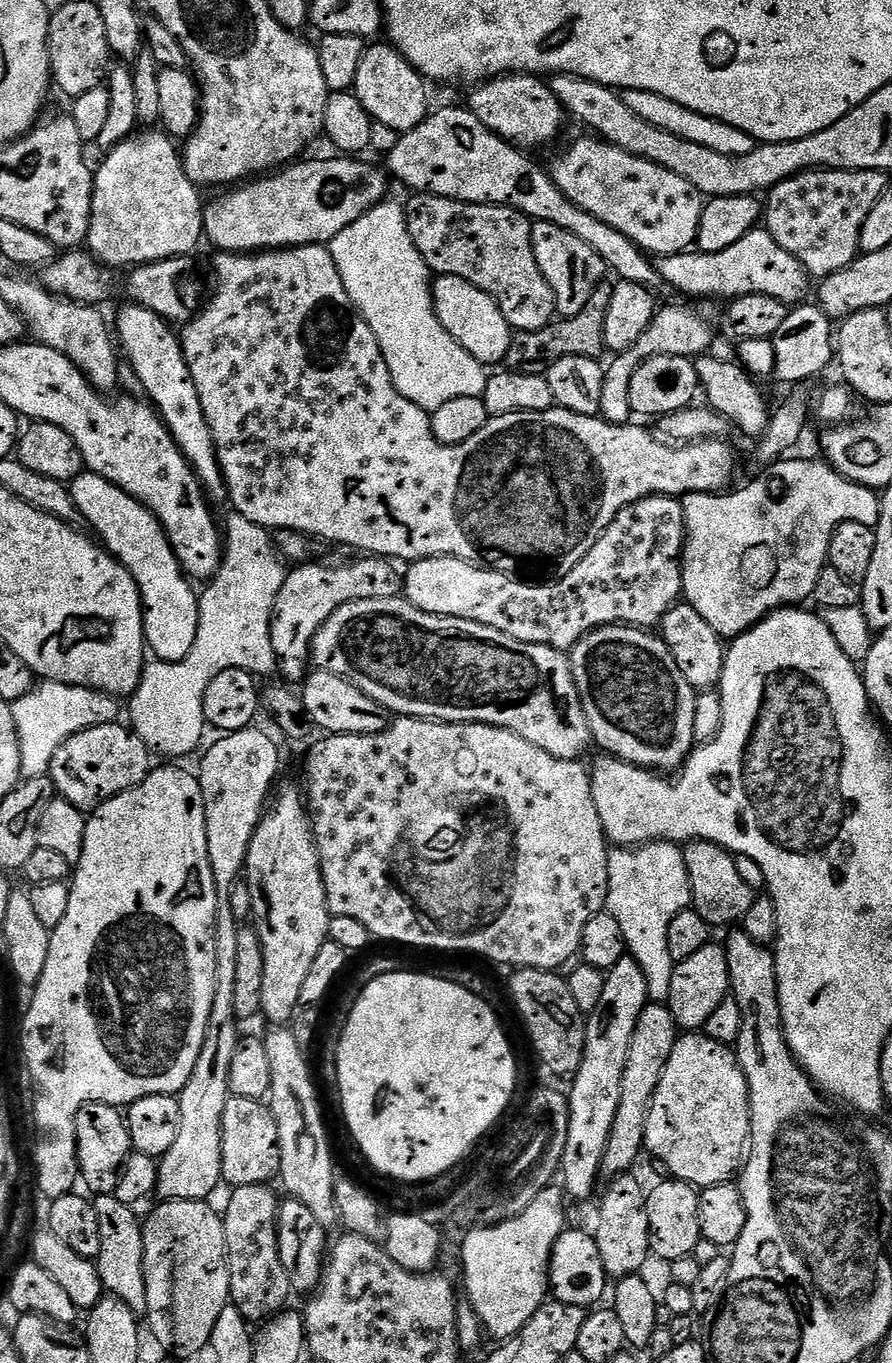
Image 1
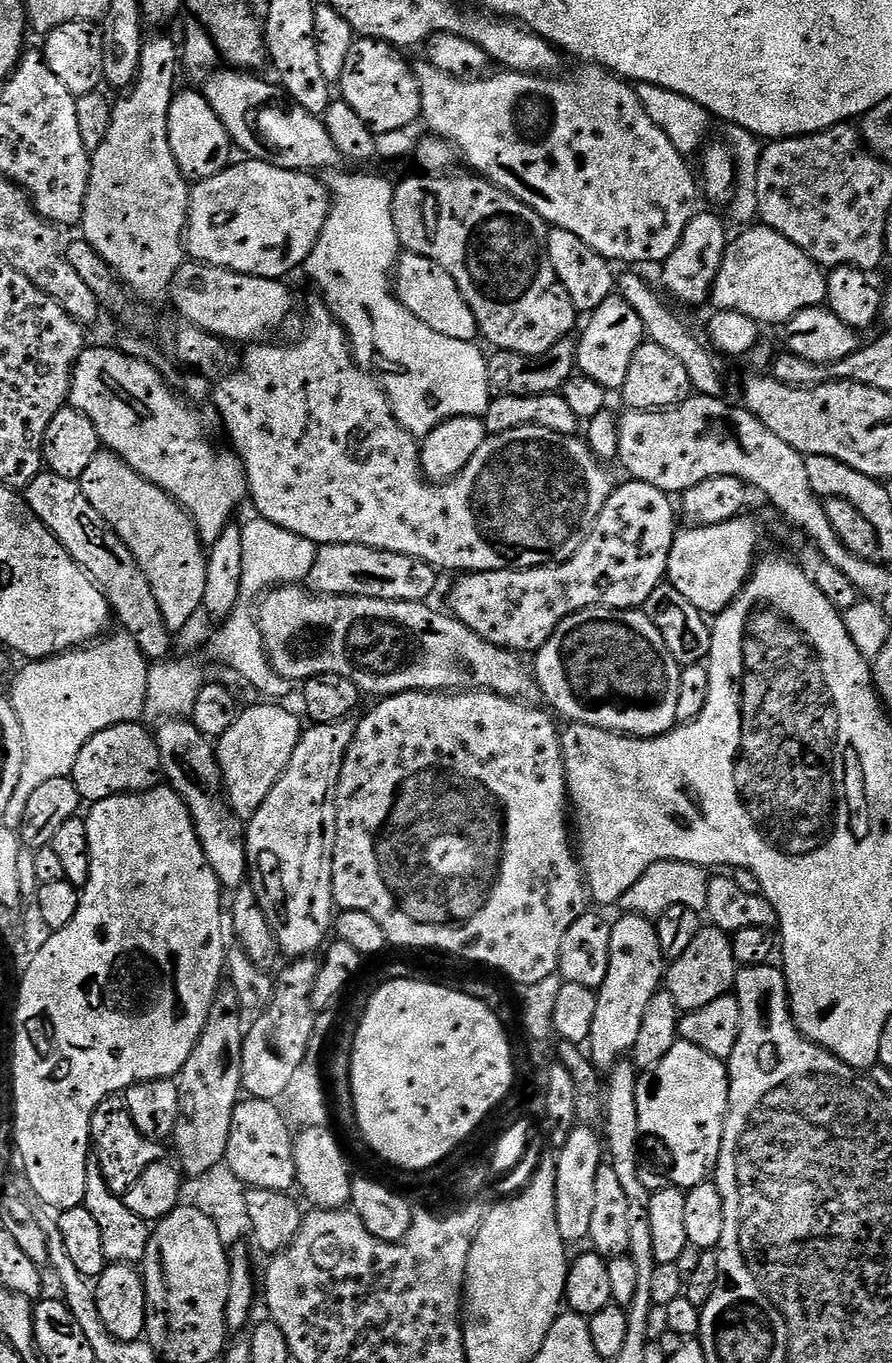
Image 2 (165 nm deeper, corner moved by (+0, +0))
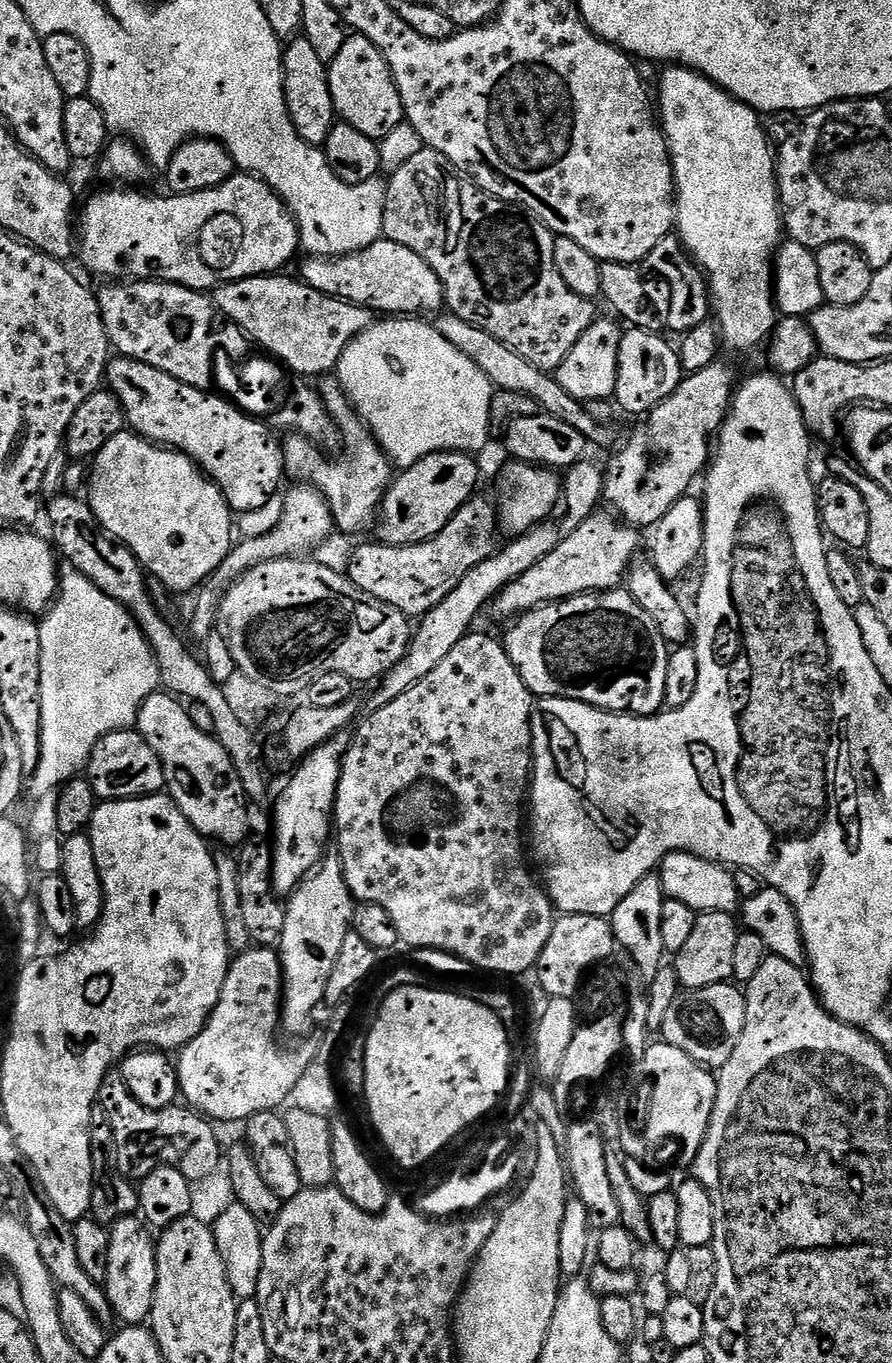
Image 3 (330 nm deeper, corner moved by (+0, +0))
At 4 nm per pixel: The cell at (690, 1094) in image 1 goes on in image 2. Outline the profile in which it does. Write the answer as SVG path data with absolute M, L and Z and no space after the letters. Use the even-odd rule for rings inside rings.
M677 1039L674 1046L670 1046L670 1054L666 1054L666 1058L662 1058L662 1062L658 1062L658 1066L654 1069L645 1071L643 1075L637 1079L636 1093L638 1094L638 1122L640 1123L641 1133L645 1137L653 1136L656 1140L661 1140L668 1147L668 1152L672 1155L672 1165L668 1168L667 1183L674 1188L683 1188L685 1190L705 1183L715 1173L716 1163L718 1162L718 1154L722 1150L722 1130L726 1126L726 1114L728 1113L728 1103L730 1102L730 1082L728 1081L728 1066L725 1061L714 1058L714 1054L706 1054L706 1050L702 1050L698 1046L694 1046L690 1042Z

